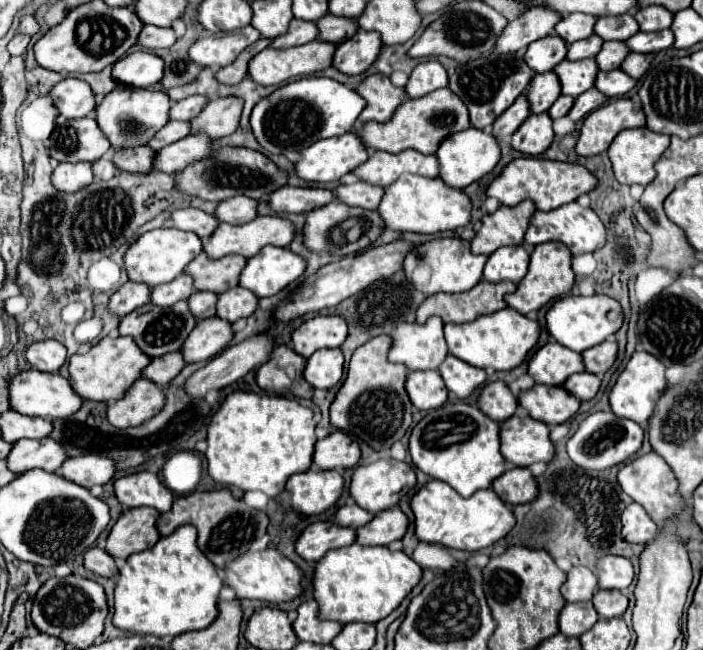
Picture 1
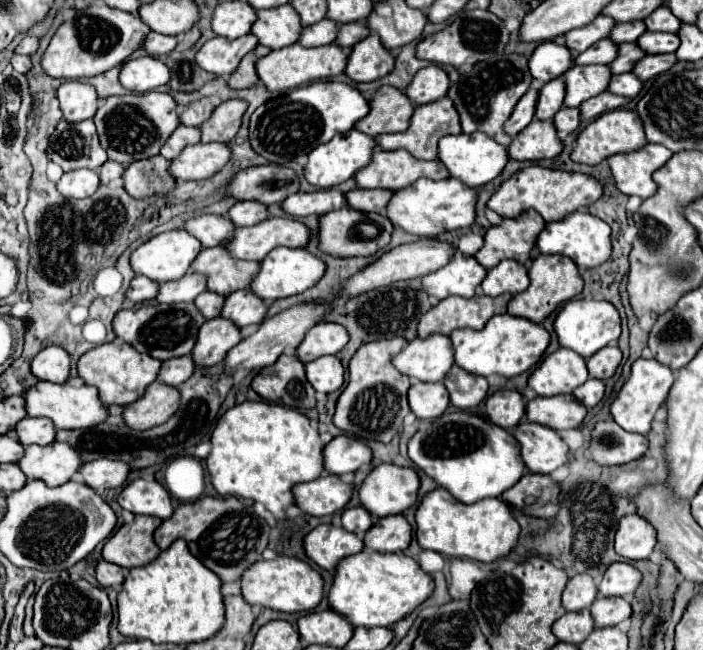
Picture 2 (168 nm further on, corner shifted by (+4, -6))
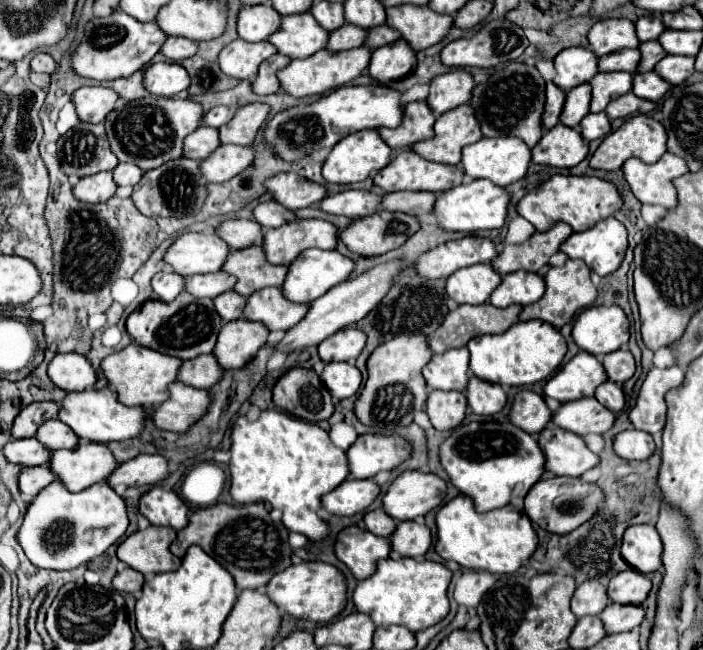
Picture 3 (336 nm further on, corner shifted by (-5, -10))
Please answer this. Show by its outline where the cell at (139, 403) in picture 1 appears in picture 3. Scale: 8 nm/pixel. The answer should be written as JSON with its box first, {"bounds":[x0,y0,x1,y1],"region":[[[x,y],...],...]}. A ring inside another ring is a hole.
{"bounds":[153,382,211,432],"region":[[[173,382],[169,386],[169,400],[157,406],[153,420],[159,428],[169,432],[187,432],[203,412],[207,412],[207,404],[211,404],[211,394],[201,388],[191,388],[183,382]]]}

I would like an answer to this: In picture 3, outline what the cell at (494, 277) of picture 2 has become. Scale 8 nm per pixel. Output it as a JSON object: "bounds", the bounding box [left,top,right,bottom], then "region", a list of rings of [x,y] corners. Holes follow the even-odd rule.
{"bounds":[491,272,545,308],"region":[[[511,272],[503,276],[501,286],[491,294],[491,304],[497,308],[507,308],[511,304],[529,306],[545,294],[545,280],[535,272]]]}

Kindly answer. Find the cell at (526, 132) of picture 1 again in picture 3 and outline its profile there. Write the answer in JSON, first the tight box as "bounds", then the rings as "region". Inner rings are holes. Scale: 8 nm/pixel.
{"bounds":[533,124,589,168],"region":[[[557,124],[547,130],[539,144],[533,148],[533,162],[555,166],[555,168],[573,168],[589,154],[589,144],[579,130]]]}

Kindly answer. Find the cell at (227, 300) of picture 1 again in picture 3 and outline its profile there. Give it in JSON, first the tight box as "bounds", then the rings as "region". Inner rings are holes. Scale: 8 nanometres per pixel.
{"bounds":[243,288,307,330],"region":[[[263,288],[247,298],[243,318],[263,322],[271,330],[289,330],[305,314],[307,306],[289,302],[281,288]]]}

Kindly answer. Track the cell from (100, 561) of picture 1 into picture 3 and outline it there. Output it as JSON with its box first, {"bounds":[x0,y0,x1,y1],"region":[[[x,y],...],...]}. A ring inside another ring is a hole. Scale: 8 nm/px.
{"bounds":[113,568,145,594],"region":[[[127,568],[127,570],[121,570],[117,572],[117,576],[113,578],[113,588],[119,590],[119,592],[129,592],[129,594],[137,594],[143,586],[145,578],[141,572],[133,570],[133,568]]]}

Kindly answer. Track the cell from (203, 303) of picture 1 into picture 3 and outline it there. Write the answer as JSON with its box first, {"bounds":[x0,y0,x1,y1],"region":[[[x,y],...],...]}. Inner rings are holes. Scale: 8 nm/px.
{"bounds":[215,292,245,322],"region":[[[223,292],[219,294],[215,300],[215,308],[219,312],[219,316],[225,320],[225,322],[231,322],[231,320],[237,320],[243,316],[243,308],[245,308],[245,298],[239,296],[237,292]]]}

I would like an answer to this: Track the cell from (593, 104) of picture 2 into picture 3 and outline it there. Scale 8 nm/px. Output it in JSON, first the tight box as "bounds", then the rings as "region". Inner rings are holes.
{"bounds":[607,92,657,120],"region":[[[633,92],[613,100],[609,106],[607,106],[607,116],[611,120],[615,118],[627,118],[627,116],[635,116],[635,114],[649,114],[651,110],[655,110],[657,104],[651,102],[651,100],[643,100],[639,96],[635,96]]]}

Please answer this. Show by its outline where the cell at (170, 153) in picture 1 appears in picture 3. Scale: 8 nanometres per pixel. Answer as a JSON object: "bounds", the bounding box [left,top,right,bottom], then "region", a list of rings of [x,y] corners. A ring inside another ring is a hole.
{"bounds":[201,144,253,182],"region":[[[223,144],[201,162],[201,174],[207,182],[227,182],[243,172],[253,158],[253,148]]]}

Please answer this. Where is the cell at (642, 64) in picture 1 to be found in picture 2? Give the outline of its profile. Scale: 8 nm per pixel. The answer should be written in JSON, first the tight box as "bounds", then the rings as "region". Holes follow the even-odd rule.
{"bounds":[634,54,676,80],"region":[[[654,54],[654,56],[644,56],[634,64],[634,76],[640,76],[640,80],[648,80],[660,72],[666,72],[672,64],[676,62],[674,54]]]}

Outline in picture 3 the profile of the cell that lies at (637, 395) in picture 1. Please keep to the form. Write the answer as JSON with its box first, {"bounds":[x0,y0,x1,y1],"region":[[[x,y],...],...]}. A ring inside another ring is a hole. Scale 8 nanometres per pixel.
{"bounds":[629,366,685,434],"region":[[[671,366],[665,370],[653,368],[641,386],[635,408],[629,414],[631,424],[637,430],[643,430],[649,434],[661,432],[665,426],[665,412],[667,412],[665,394],[671,388],[677,388],[679,384],[683,384],[683,378],[685,378],[685,372],[679,366]]]}

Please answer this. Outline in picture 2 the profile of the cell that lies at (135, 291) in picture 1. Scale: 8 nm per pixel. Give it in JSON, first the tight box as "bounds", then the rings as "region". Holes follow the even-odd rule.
{"bounds":[126,276,158,304],"region":[[[136,276],[130,282],[130,288],[126,290],[126,300],[132,304],[142,304],[142,302],[150,302],[156,298],[158,292],[158,284],[152,282],[146,276]]]}

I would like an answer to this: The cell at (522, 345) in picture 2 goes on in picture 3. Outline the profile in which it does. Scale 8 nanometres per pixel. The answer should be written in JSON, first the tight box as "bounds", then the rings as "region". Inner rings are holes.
{"bounds":[467,320,567,386],"region":[[[543,320],[517,322],[503,334],[497,336],[477,336],[467,344],[471,352],[471,372],[487,382],[501,386],[527,386],[547,380],[563,362],[567,352],[567,342],[557,328]]]}

